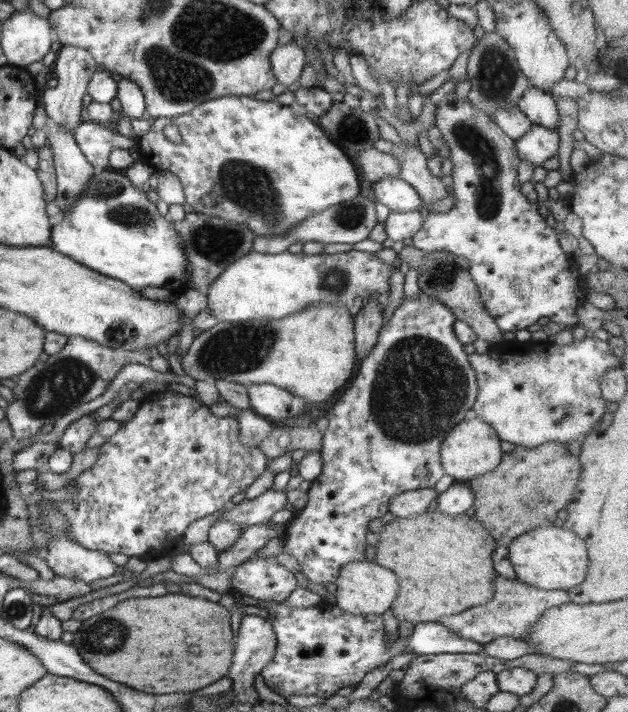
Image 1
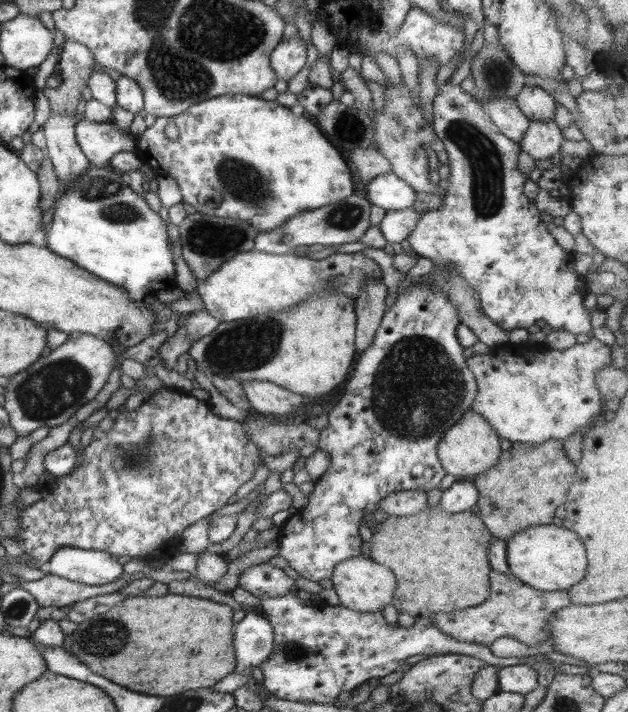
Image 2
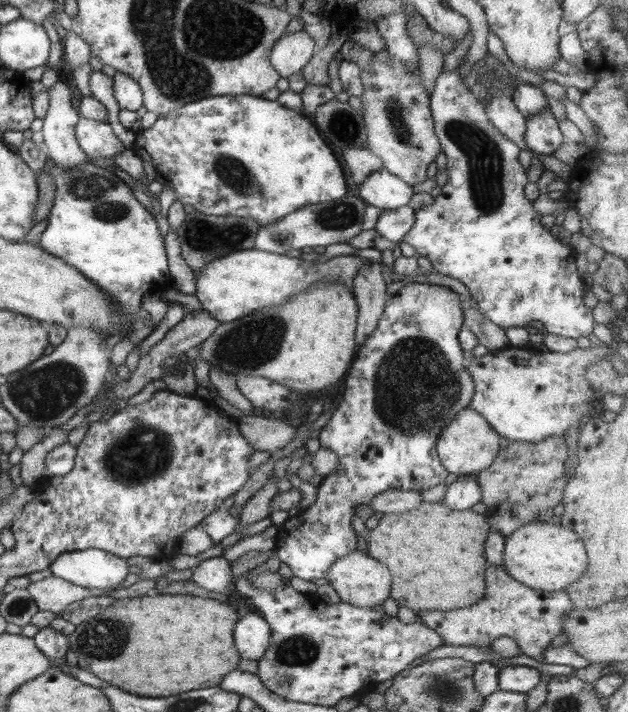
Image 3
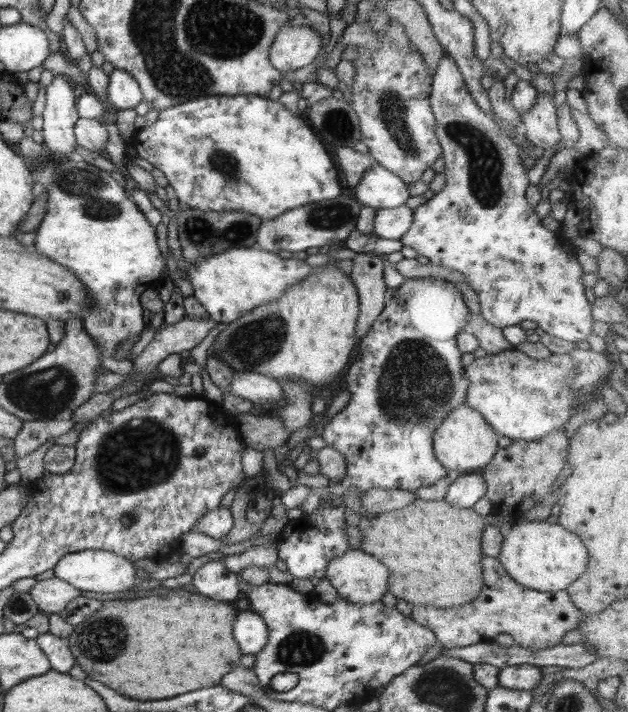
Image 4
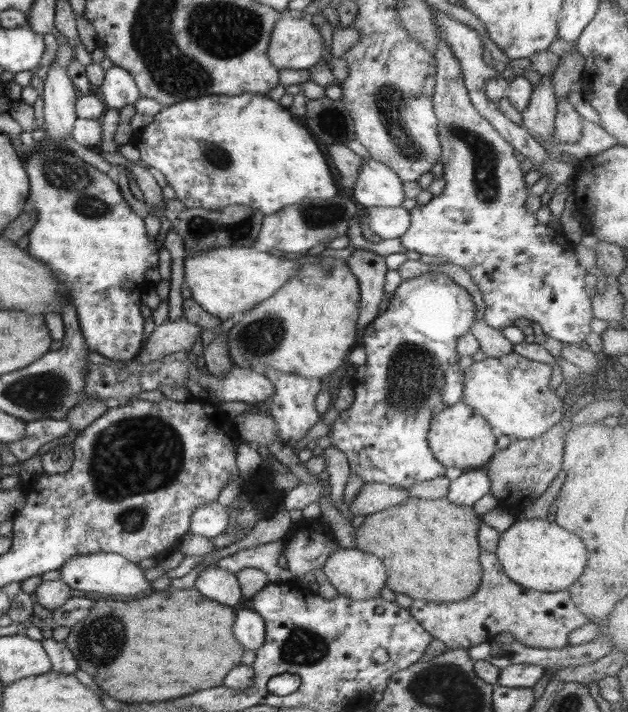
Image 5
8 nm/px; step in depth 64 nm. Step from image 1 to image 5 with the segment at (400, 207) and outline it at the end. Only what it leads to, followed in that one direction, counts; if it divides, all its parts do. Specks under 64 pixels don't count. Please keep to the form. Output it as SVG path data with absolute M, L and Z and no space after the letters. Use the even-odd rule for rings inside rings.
M372 157L364 159L352 198L362 207L397 207L406 198L403 180L390 167Z

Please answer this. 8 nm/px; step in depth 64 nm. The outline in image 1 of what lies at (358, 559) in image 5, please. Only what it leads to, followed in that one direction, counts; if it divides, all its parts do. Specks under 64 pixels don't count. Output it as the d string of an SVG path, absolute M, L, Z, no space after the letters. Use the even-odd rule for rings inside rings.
M354 561L340 567L340 573L336 577L336 605L343 612L358 616L378 615L383 616L398 597L400 586L398 576L394 571L380 566L374 561Z

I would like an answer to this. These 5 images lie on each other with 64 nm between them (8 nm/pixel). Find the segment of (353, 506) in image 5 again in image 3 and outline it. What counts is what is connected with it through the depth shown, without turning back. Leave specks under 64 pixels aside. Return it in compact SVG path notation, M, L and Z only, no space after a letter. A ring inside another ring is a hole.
M392 489L374 495L369 500L368 506L376 512L377 516L381 514L396 513L410 511L422 503L421 491L405 491L400 489Z

